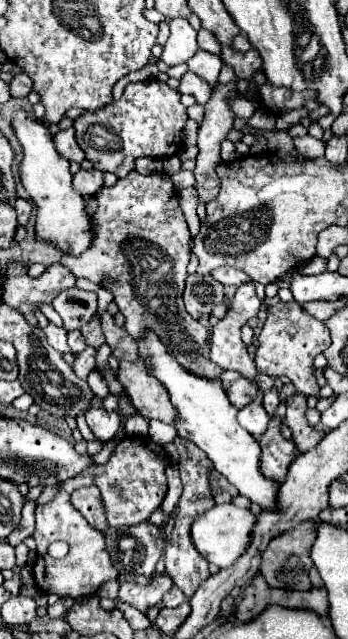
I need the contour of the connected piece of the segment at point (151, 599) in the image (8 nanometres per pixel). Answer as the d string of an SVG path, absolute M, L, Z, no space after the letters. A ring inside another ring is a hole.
M154 573L148 585L140 585L140 583L122 583L120 585L120 599L124 603L130 603L132 607L140 609L142 613L146 613L152 605L158 605L162 595L172 587L172 581L168 575L164 573Z

